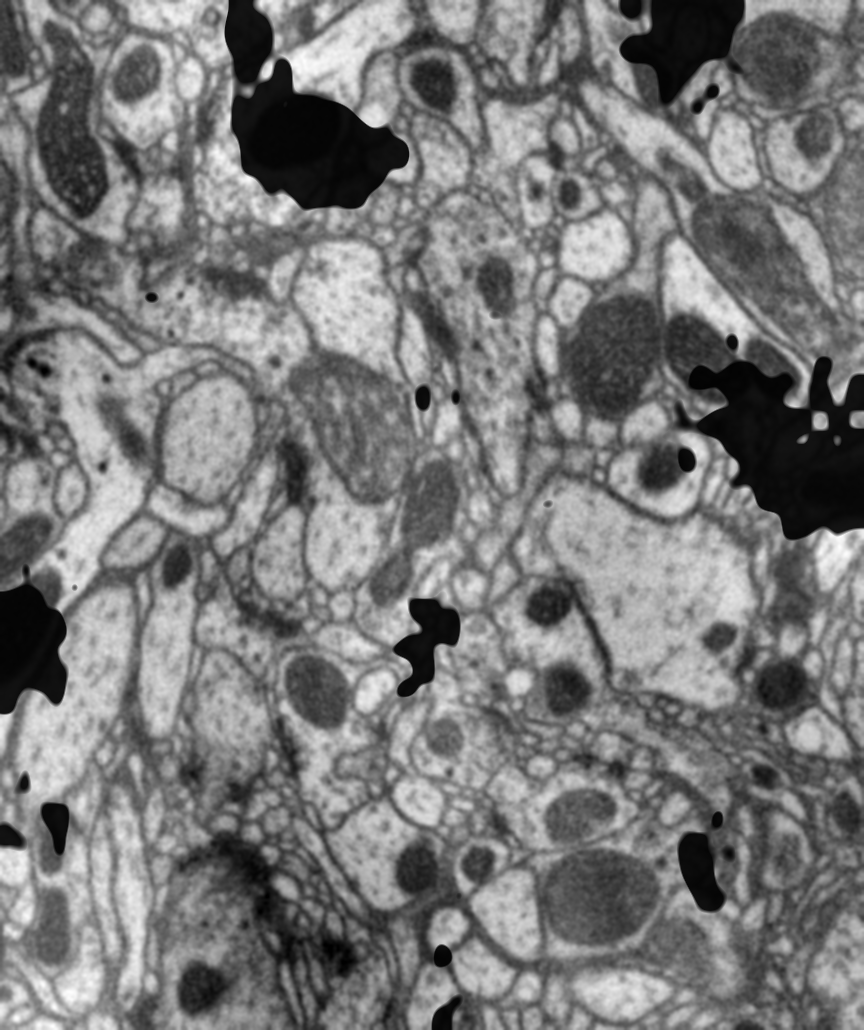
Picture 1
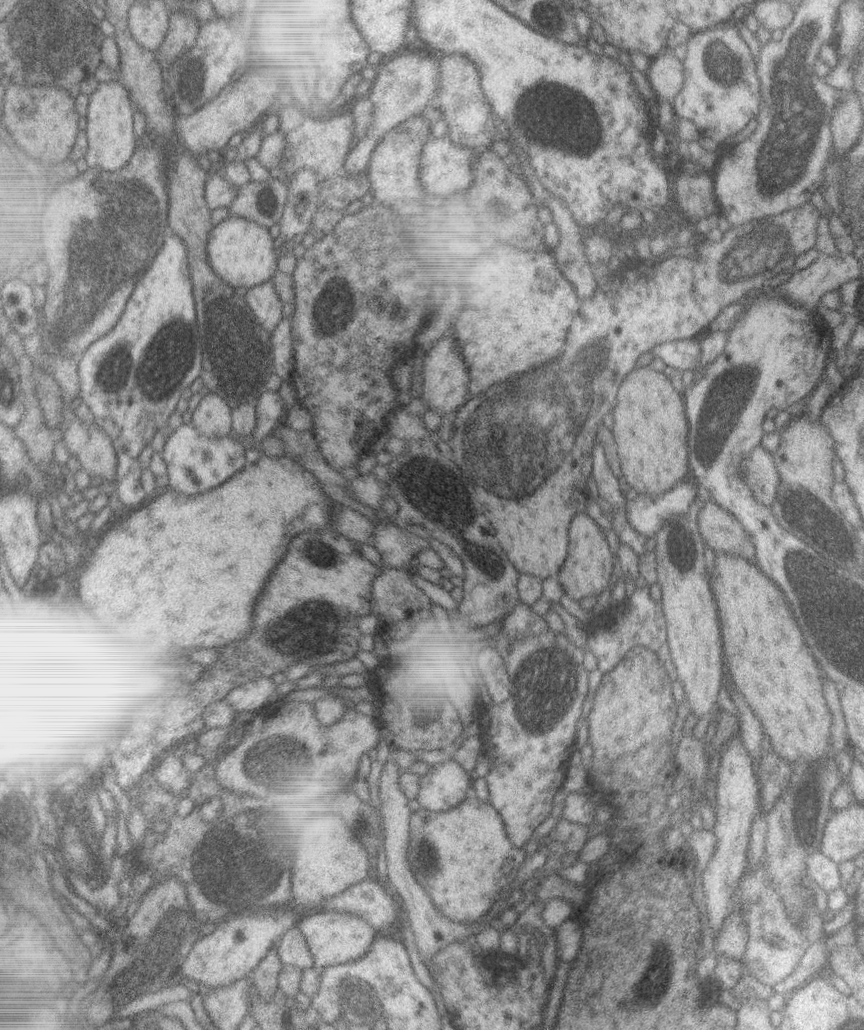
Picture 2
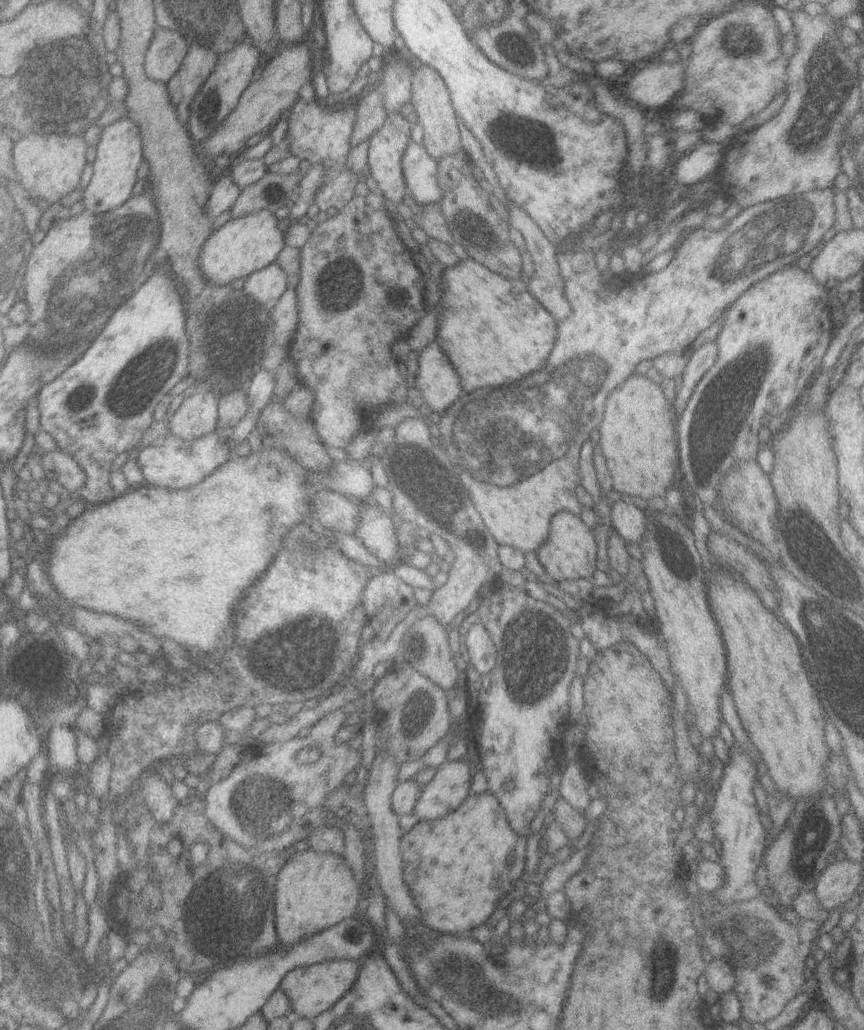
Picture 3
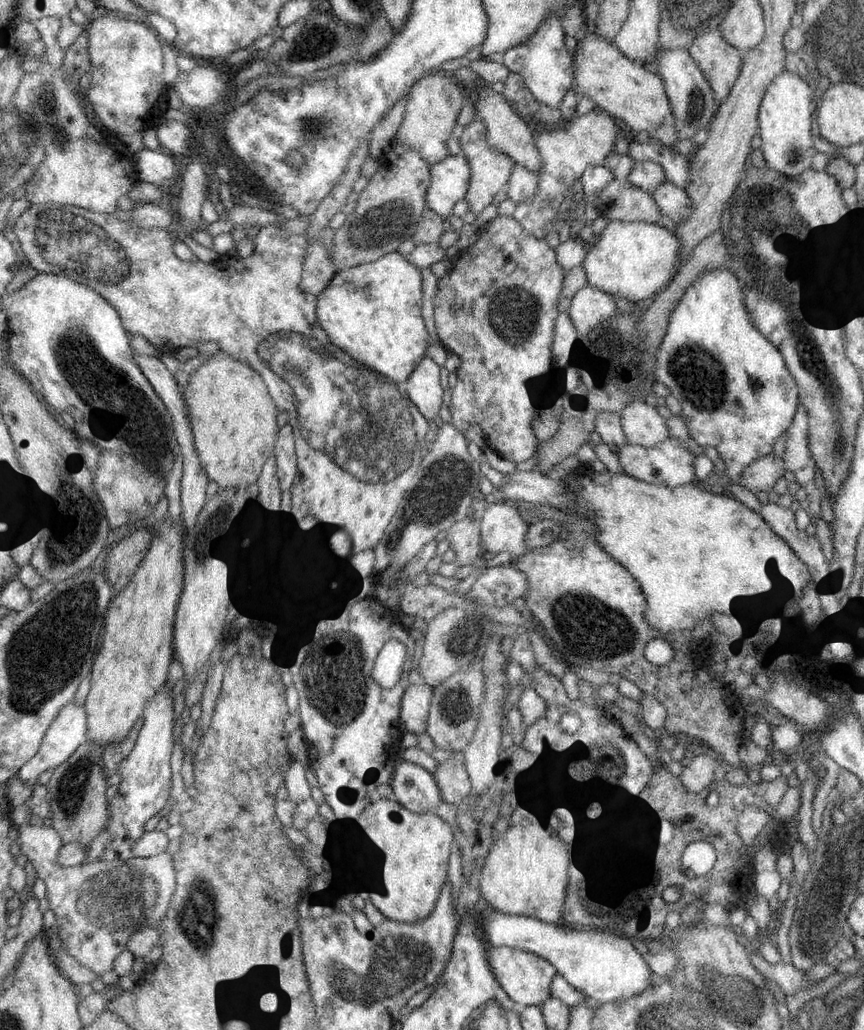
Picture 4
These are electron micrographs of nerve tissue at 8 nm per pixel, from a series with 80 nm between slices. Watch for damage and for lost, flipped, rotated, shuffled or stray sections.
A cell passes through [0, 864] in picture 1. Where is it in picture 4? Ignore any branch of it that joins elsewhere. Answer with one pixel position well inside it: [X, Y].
[102, 901]

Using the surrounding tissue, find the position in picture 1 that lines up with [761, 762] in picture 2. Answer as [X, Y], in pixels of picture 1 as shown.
[98, 779]

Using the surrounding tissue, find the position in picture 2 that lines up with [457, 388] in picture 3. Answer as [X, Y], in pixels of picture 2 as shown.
[462, 390]

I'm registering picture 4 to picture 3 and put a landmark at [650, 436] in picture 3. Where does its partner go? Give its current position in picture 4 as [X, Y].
[213, 425]

